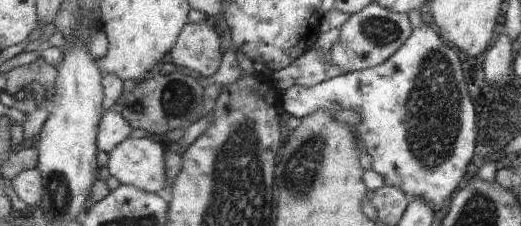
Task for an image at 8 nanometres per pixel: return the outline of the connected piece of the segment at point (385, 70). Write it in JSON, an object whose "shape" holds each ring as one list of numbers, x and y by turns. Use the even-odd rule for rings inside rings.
{"shape":[[428,23,416,28,408,42,386,64,381,64,365,71,339,75,327,80,324,84,314,86,314,88,294,86,294,88,289,88,283,92,282,97,283,110,301,119,316,114,318,110,353,110,357,112,362,120,360,120,360,124,355,126,356,134,359,136,365,151,372,156,372,168,384,176,388,186,402,188,408,195,410,203,418,200,418,198,426,198,432,204,434,210,440,210,446,202,450,202,450,198,454,198,458,188,461,188,462,180,466,180,466,172,474,171,472,158,474,158,474,152,476,152,476,146,478,146,478,112,476,112,474,102,472,102,470,92,468,92,466,74,464,74,464,68,462,68,462,56,460,56,460,52,456,48,452,48,448,41,442,38]]}

